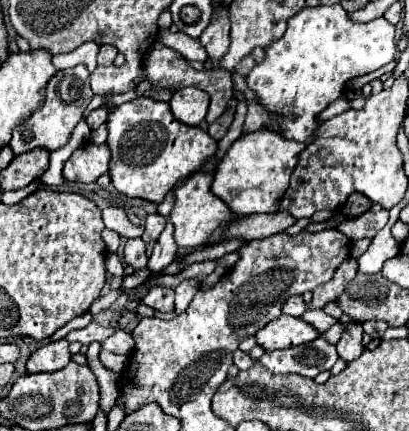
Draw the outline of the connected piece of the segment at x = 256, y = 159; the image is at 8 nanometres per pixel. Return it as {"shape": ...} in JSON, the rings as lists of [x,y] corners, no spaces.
{"shape":[[[258,129],[238,137],[232,147],[224,153],[212,183],[212,193],[220,197],[234,215],[252,215],[252,213],[274,213],[278,209],[278,199],[286,193],[290,185],[290,175],[296,165],[298,153],[306,145],[298,141],[286,141],[278,137],[272,129]]]}

